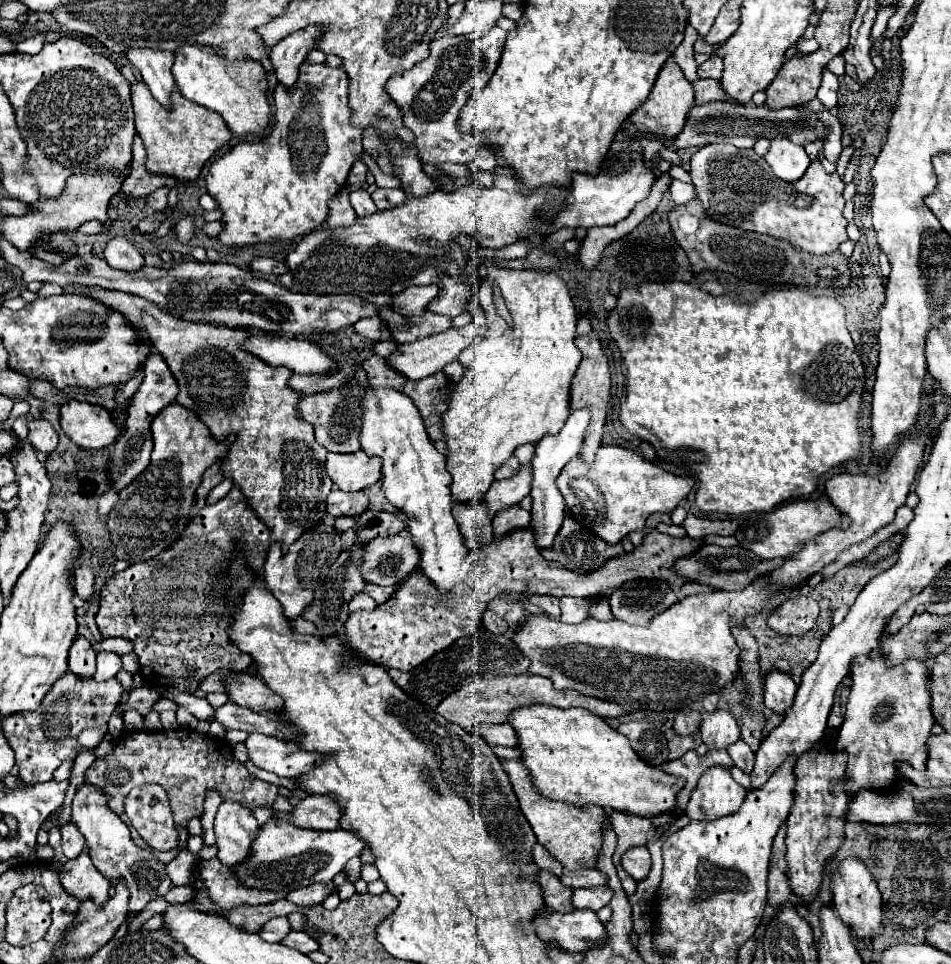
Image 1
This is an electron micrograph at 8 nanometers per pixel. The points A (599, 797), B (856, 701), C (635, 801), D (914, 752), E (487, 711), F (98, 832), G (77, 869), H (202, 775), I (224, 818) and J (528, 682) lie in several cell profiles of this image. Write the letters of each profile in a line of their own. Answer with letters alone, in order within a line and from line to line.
A C
B D
E J
F
G
H
I

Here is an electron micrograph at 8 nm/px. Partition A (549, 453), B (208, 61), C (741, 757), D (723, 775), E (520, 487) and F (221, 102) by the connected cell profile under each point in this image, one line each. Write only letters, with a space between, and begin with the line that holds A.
A
B F
C
D
E

